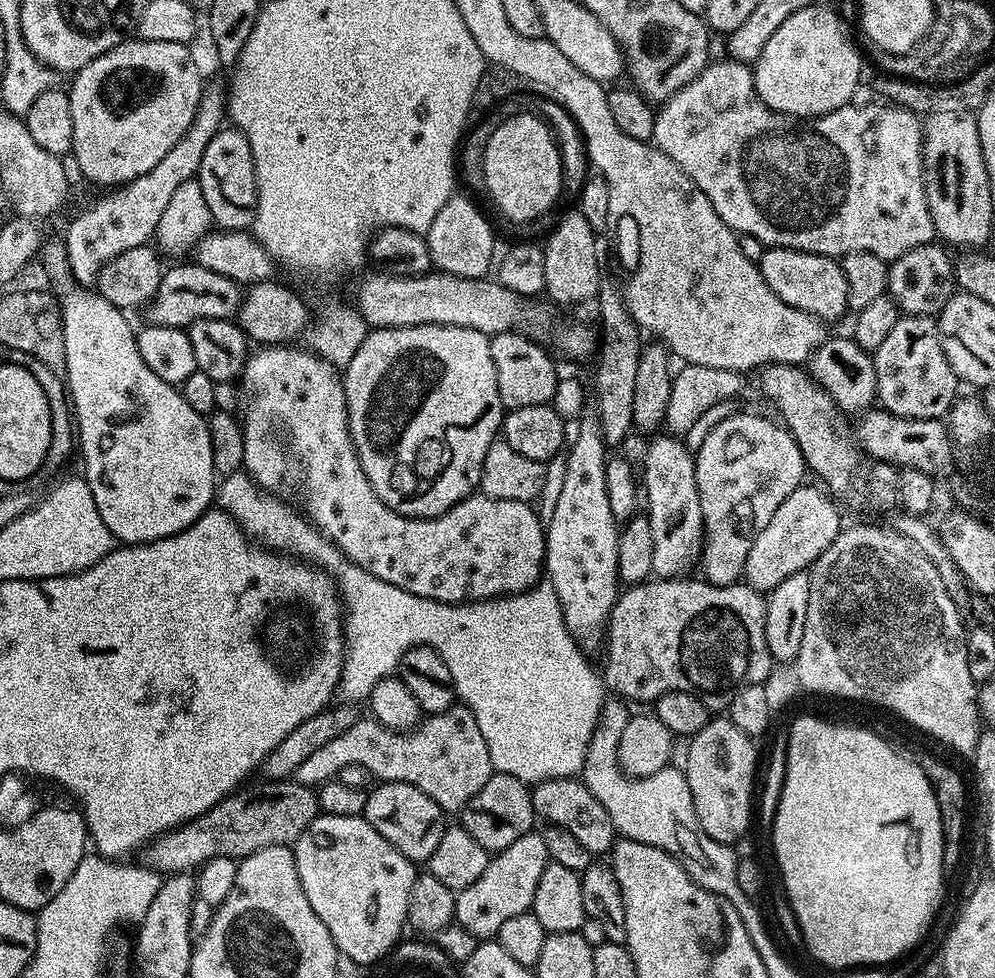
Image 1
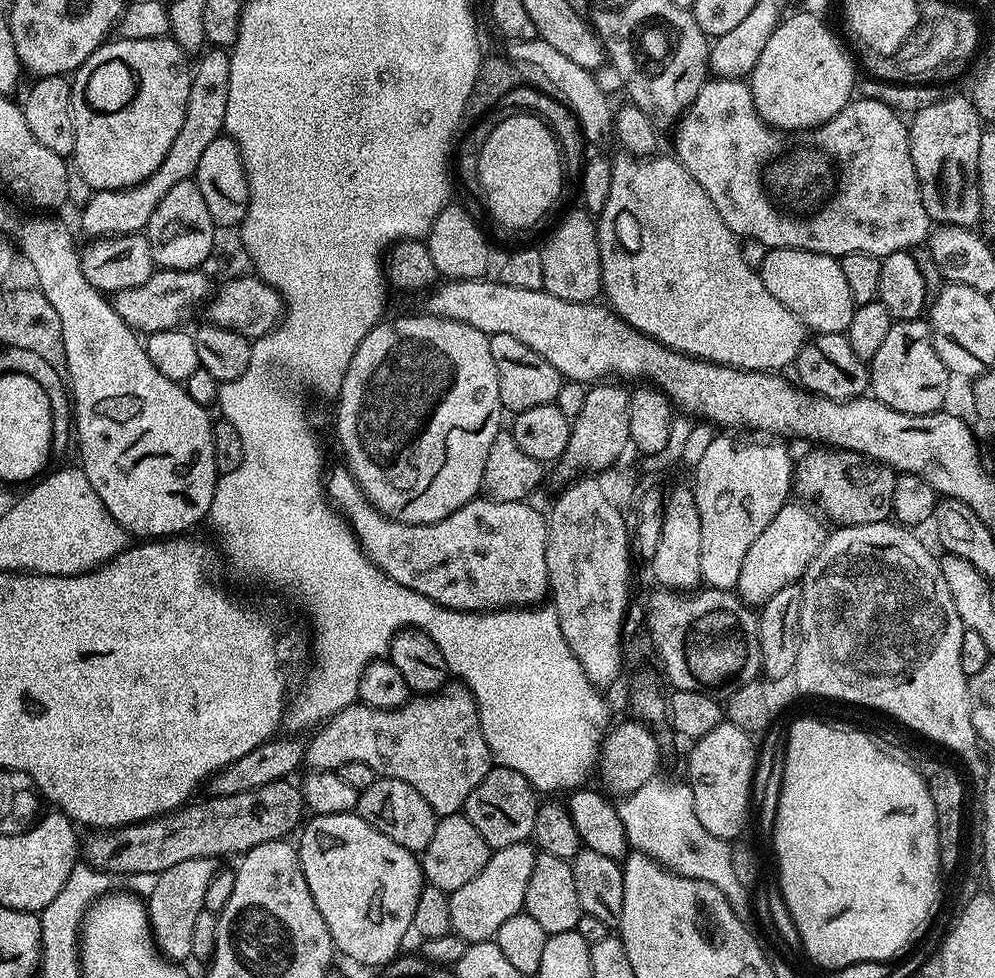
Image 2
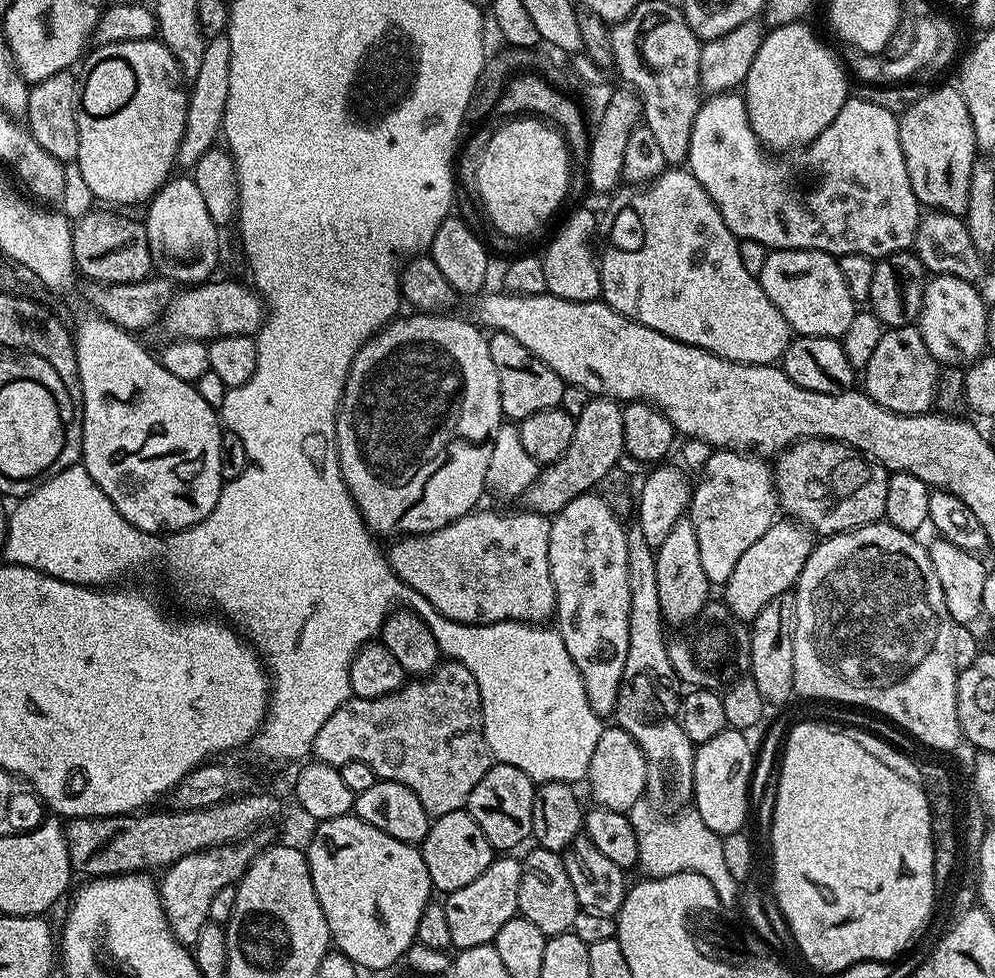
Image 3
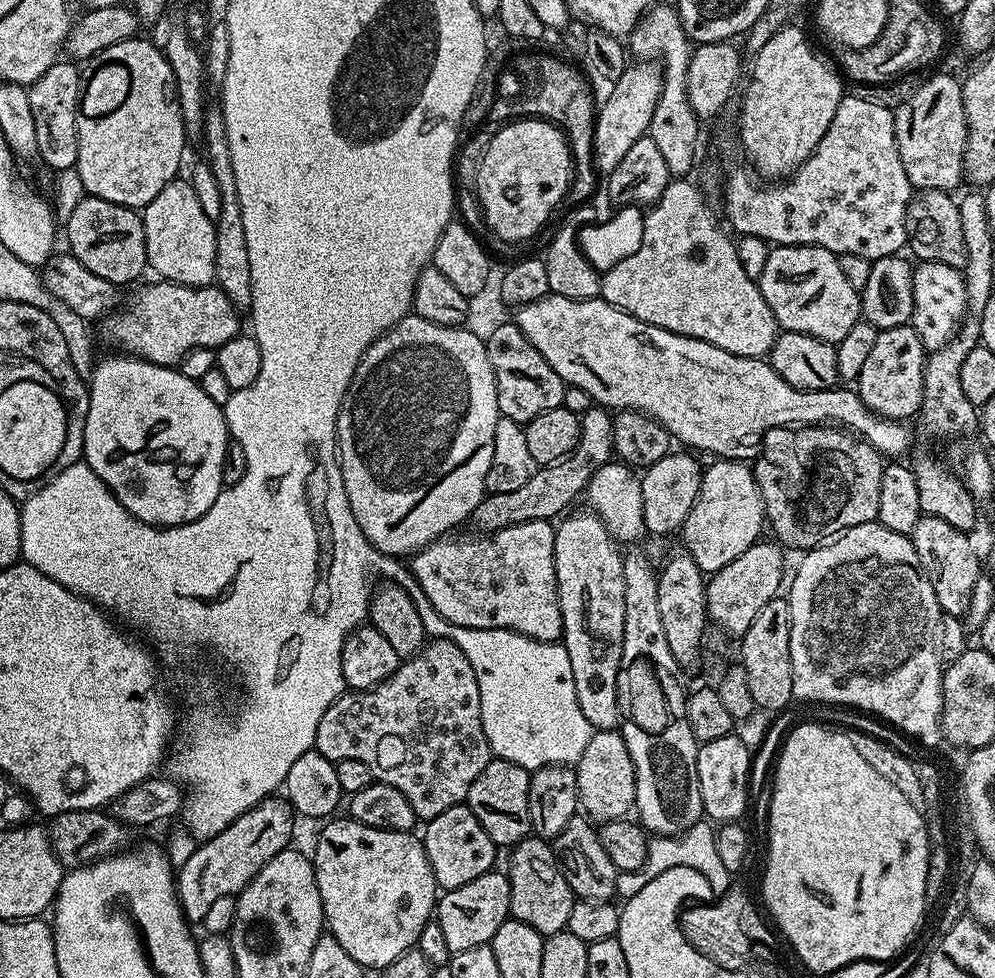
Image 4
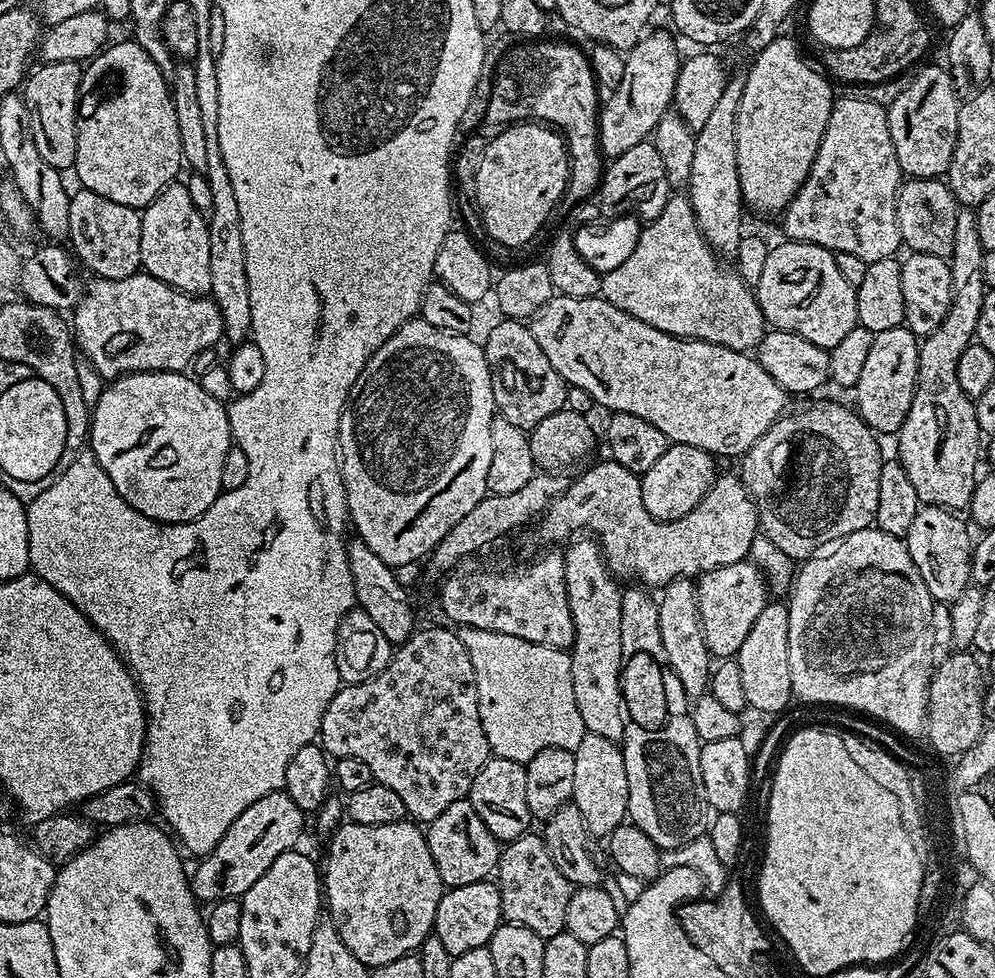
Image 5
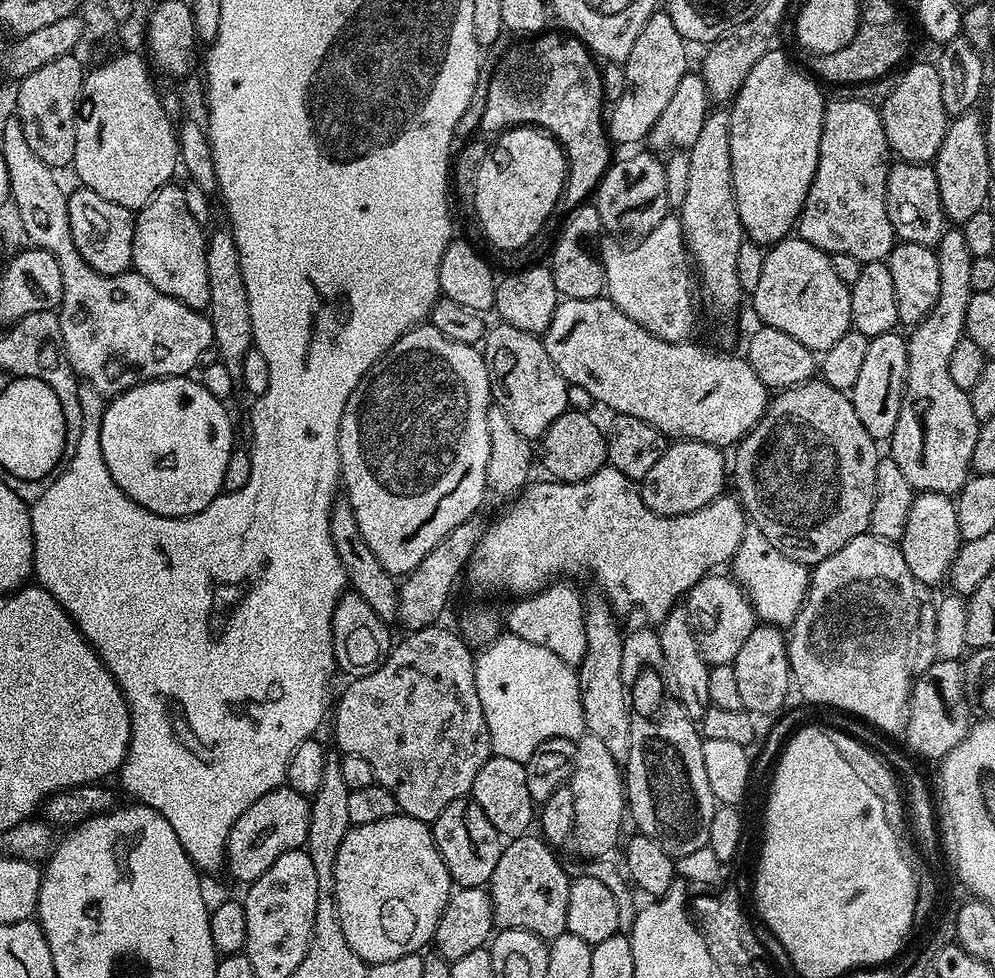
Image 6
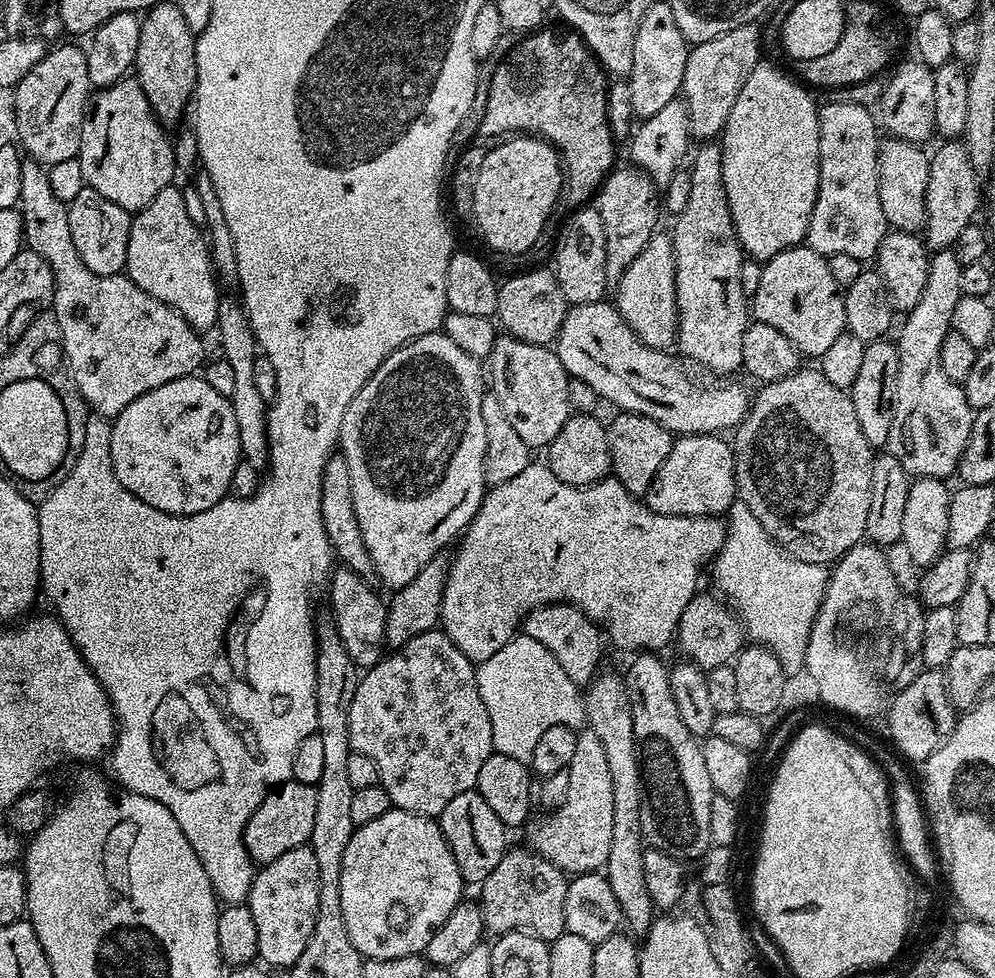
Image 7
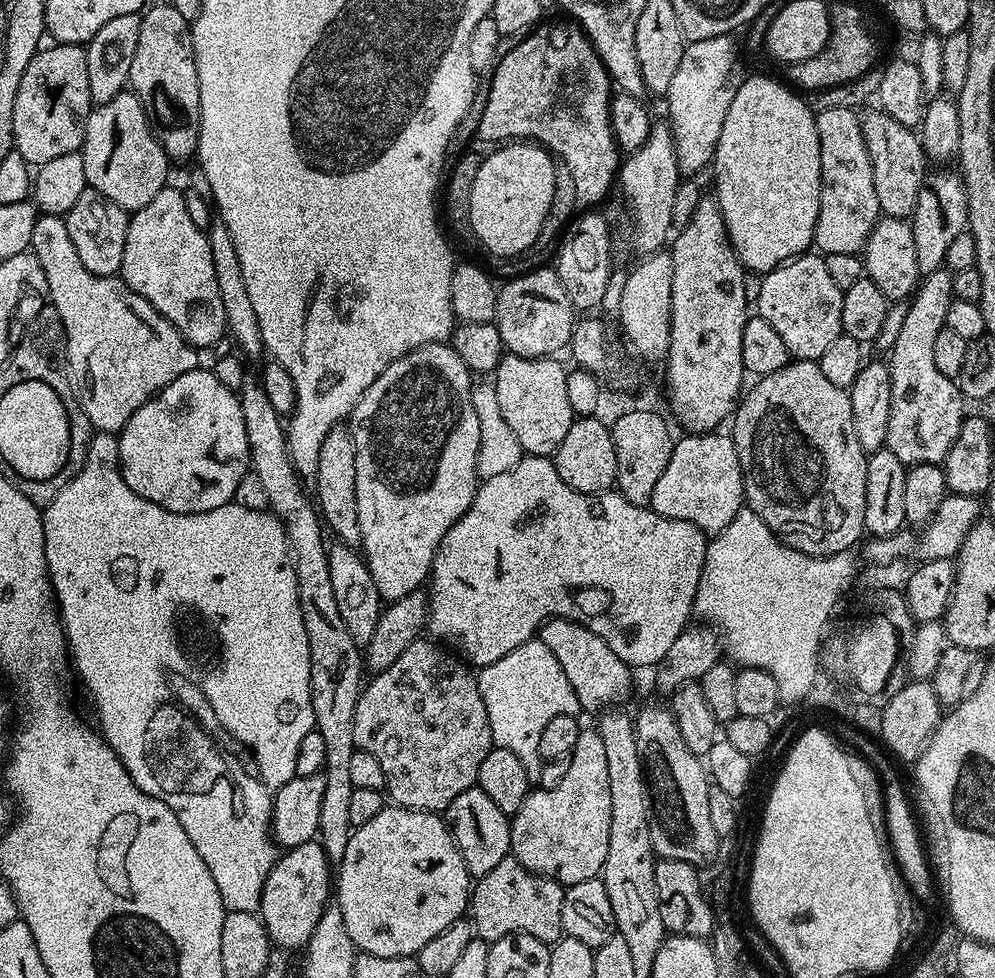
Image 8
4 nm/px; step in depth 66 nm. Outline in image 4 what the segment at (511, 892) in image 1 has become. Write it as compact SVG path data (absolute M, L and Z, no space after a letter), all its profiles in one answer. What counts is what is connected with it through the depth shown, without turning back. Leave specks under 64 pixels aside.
M493 870L466 882L466 886L449 888L437 899L434 923L442 926L449 953L470 950L474 946L491 945L498 926L510 918L510 882L504 870Z

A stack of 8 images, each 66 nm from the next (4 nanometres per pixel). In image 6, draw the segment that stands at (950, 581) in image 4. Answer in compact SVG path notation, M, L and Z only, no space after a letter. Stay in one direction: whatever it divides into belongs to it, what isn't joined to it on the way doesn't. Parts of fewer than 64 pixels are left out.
M916 492L912 498L910 515L906 518L906 530L898 543L900 553L906 558L906 566L910 566L910 574L914 574L917 585L940 584L943 580L945 583L962 543L956 500L937 492Z

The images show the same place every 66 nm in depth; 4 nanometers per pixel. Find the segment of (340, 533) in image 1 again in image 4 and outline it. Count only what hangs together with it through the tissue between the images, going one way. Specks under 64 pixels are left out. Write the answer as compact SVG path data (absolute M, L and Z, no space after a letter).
M535 520L476 535L480 536L472 536L469 540L435 540L411 557L412 577L420 583L426 598L430 598L430 606L454 626L505 628L541 642L559 641L564 635L564 627L554 570L555 527L549 521Z

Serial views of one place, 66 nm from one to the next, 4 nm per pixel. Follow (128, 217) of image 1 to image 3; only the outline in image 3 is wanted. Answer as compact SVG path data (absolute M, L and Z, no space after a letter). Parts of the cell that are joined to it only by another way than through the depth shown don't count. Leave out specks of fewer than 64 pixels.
M221 34L205 43L201 69L198 76L191 81L188 90L187 120L184 127L182 142L176 155L177 165L183 169L196 166L206 150L215 147L223 131L226 101L230 86L230 42L227 35Z

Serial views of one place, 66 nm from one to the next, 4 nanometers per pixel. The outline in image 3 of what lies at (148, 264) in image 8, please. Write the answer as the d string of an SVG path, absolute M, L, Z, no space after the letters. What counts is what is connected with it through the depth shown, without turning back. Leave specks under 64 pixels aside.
M173 175L147 201L148 217L143 217L142 223L155 271L177 285L195 286L205 283L215 273L212 271L220 256L220 236L216 233L219 232L218 226L210 218L198 186L191 175L182 175Z

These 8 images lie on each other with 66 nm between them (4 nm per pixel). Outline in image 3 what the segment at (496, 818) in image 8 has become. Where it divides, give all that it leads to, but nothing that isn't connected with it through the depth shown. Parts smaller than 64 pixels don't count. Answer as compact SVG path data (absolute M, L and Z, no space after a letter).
M464 808L435 817L428 825L426 838L420 841L418 847L426 862L433 889L440 894L470 886L470 882L474 882L474 878L478 878L478 874L482 874L482 870L486 870L486 866L490 866L494 859L494 849L482 826L478 826L478 822L474 822Z

